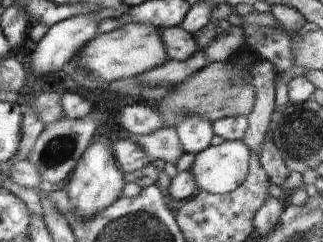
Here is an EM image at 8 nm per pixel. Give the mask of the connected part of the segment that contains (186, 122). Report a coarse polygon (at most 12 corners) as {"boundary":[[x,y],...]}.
{"boundary":[[181,117],[174,128],[184,153],[210,146],[208,119]]}

